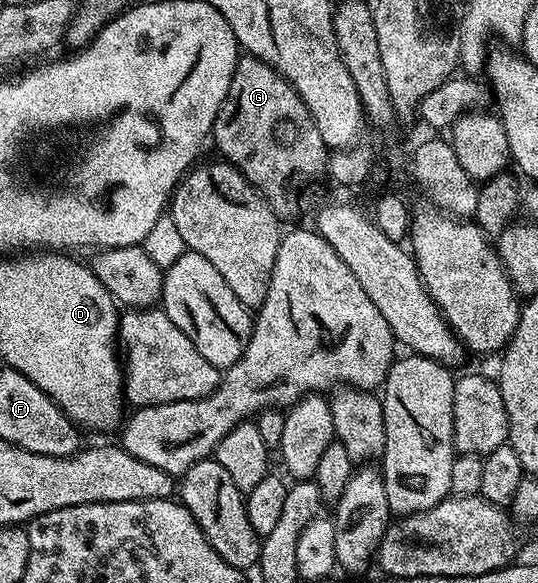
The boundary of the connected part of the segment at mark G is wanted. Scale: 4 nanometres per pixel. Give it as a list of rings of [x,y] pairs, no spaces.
[[[249,54],[240,58],[233,73],[233,81],[229,81],[229,93],[215,118],[213,143],[214,139],[223,154],[220,156],[232,163],[267,198],[275,214],[283,221],[298,213],[298,199],[303,186],[319,174],[322,176],[329,162],[329,148],[325,141],[321,141],[321,133],[317,133],[317,125],[313,125],[313,117],[305,101],[301,101],[297,89],[293,89],[293,85],[289,85],[289,81],[281,77],[277,69]]]

